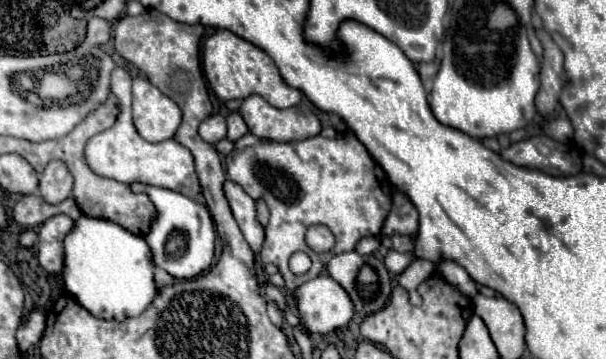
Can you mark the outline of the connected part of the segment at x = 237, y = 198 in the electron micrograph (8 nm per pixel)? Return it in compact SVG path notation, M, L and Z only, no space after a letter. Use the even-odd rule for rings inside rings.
M228 179L224 181L224 195L230 203L232 215L238 223L244 239L258 253L262 247L262 241L264 241L264 229L256 221L254 199L250 195L246 195L246 191L242 191L242 187L238 187L238 183L230 183Z

